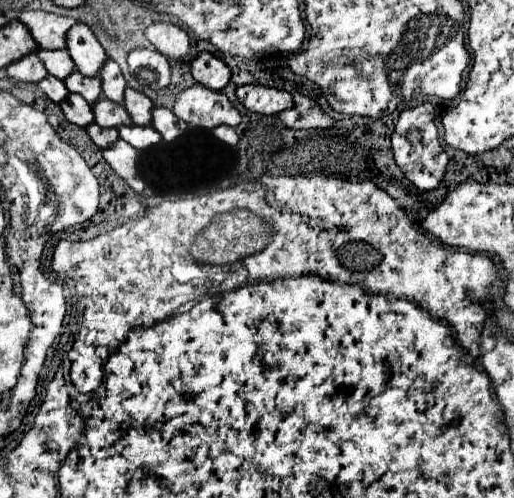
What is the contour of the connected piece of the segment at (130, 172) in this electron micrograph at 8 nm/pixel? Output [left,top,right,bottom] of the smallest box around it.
[102,140,146,194]

